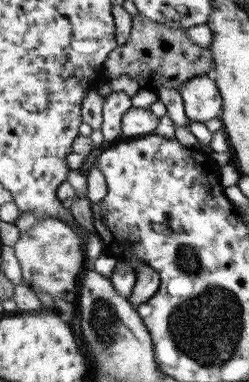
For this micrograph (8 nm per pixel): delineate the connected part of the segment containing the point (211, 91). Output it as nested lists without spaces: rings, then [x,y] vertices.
[[[206,75],[192,77],[180,91],[186,100],[187,115],[191,121],[207,123],[222,114],[222,93],[210,77]]]

